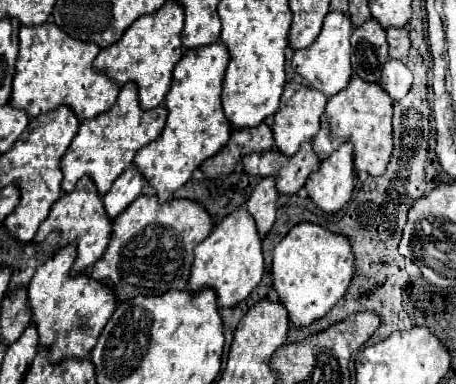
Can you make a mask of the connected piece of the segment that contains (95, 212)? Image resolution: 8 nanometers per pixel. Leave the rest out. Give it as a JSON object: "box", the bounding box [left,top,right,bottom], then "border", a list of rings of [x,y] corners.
{"box":[33,178,111,274],"border":[[[81,178],[71,194],[63,194],[51,206],[51,212],[45,218],[45,222],[39,226],[39,230],[33,238],[33,244],[43,242],[47,238],[47,234],[53,230],[61,232],[61,242],[59,242],[61,246],[67,246],[67,244],[77,246],[77,258],[75,258],[71,274],[87,272],[101,258],[101,254],[107,248],[107,242],[111,238],[111,220],[107,218],[107,214],[103,210],[101,196],[97,194],[97,188],[95,188],[95,184],[91,184],[89,178]]]}

